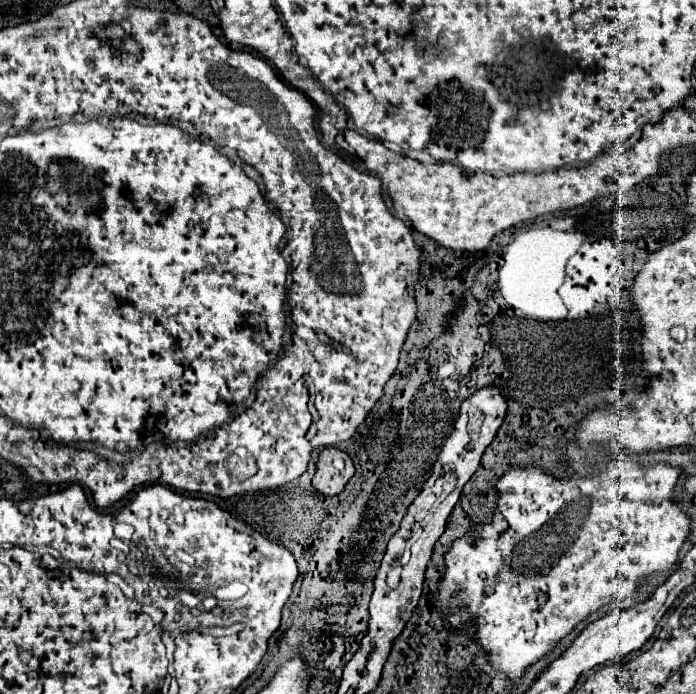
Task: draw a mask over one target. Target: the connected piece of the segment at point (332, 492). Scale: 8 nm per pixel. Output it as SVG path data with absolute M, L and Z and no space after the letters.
M325 448L317 458L317 472L313 488L323 496L337 496L343 492L349 478L355 474L351 458L339 448Z

